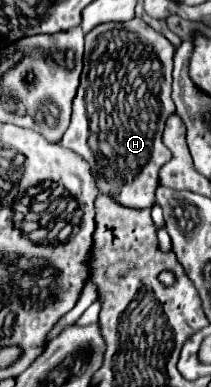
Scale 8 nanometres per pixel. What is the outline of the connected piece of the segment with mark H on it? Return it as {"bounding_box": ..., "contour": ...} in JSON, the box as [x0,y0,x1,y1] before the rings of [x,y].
{"bounding_box":[60,18,174,208],"contour":[[[140,18],[98,24],[98,28],[92,28],[84,36],[84,70],[80,76],[78,94],[72,104],[72,122],[60,144],[78,152],[90,162],[102,194],[110,194],[120,204],[130,208],[152,208],[156,202],[154,190],[158,186],[158,170],[172,156],[162,144],[166,118],[174,112],[174,102],[170,98],[172,56],[174,46]]]}

